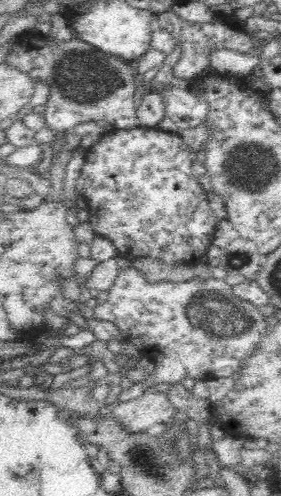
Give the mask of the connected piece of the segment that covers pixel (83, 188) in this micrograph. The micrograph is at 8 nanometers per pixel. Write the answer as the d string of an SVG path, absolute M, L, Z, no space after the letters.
M140 125L130 129L114 129L106 131L100 139L94 143L88 150L85 150L85 162L81 168L81 174L76 180L75 190L79 196L84 196L88 200L88 207L82 218L91 224L93 232L114 243L118 254L127 259L137 259L142 257L156 258L167 263L184 263L194 265L196 262L205 259L206 252L212 245L215 232L218 226L218 218L214 215L207 200L206 191L197 178L197 172L194 173L193 157L191 148L186 144L182 136L176 132L169 133L155 127Z

